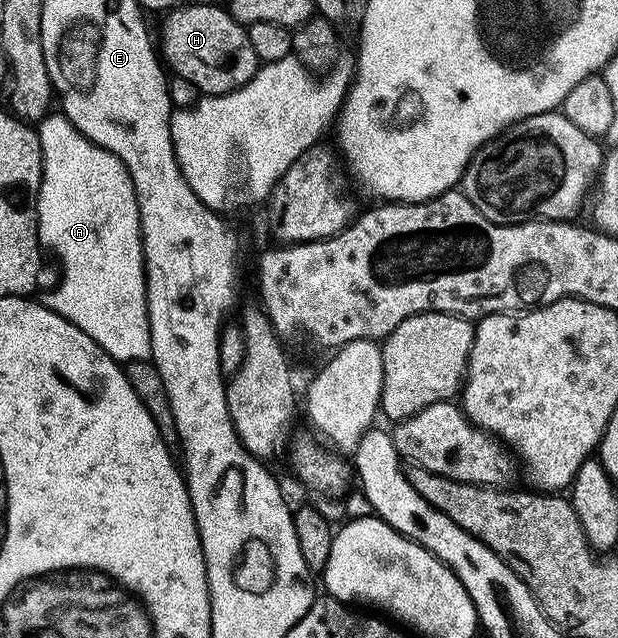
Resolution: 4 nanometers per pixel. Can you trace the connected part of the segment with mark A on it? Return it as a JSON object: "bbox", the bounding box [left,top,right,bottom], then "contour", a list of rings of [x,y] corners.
{"bbox":[36,112,150,364],"contour":[[[61,112],[47,113],[46,117],[37,123],[36,129],[42,149],[42,183],[38,189],[38,240],[47,251],[51,250],[51,255],[55,259],[60,256],[74,258],[74,262],[66,262],[60,267],[62,279],[59,280],[58,287],[47,298],[44,298],[44,304],[52,312],[64,316],[64,320],[76,324],[76,328],[80,328],[80,332],[92,336],[92,340],[96,340],[96,344],[100,344],[100,348],[104,348],[104,352],[108,352],[108,356],[115,358],[119,364],[149,359],[150,321],[146,315],[146,267],[142,260],[142,229],[138,219],[138,205],[132,188],[130,171],[124,168],[122,161],[112,152],[100,148],[95,142],[88,141]]]}

